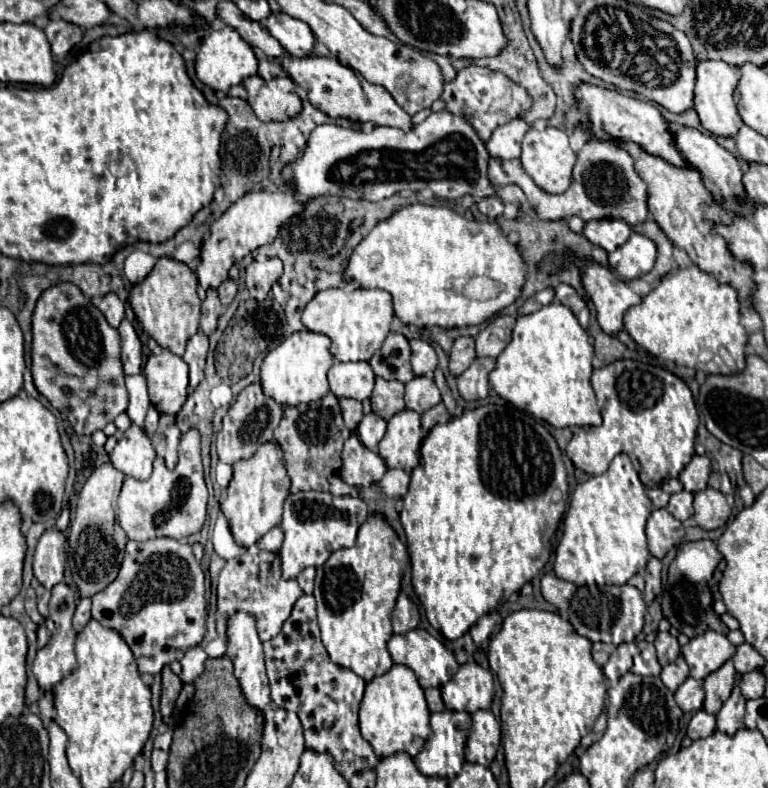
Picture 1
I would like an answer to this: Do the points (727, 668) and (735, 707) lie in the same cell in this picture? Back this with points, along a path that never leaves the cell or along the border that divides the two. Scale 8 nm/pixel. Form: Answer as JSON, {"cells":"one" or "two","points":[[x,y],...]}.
{"cells":"two","points":[[716,715],[721,710],[721,707],[727,702],[727,699],[729,699],[729,697],[731,696],[734,686],[737,684]]}

